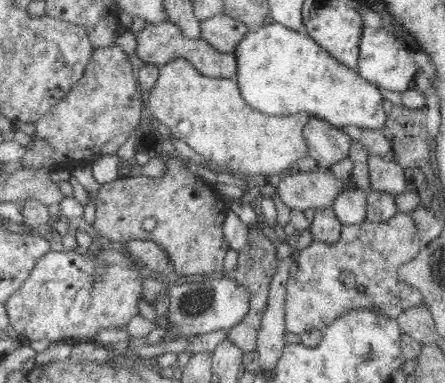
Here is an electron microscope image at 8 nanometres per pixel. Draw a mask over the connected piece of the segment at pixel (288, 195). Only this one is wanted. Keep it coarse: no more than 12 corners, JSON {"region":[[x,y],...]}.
{"region":[[320,169],[285,176],[275,193],[288,208],[332,208],[346,178]]}

